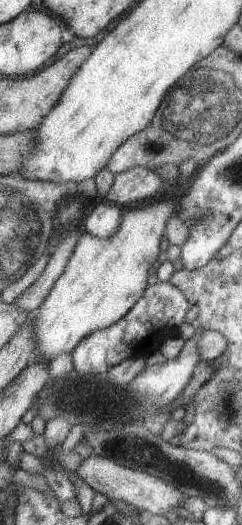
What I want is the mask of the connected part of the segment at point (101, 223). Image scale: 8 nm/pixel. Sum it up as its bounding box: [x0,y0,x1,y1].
[83,203,122,240]

